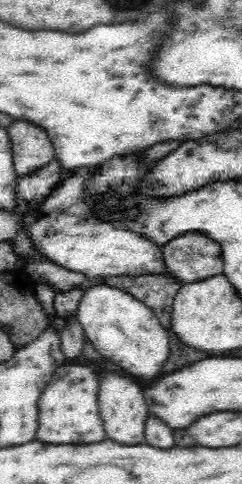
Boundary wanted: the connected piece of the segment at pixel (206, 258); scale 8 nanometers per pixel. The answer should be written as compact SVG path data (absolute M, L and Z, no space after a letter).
M184 233L162 247L168 273L182 285L200 283L224 273L222 249L202 233Z

